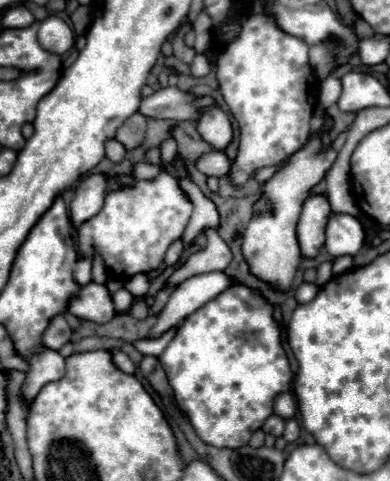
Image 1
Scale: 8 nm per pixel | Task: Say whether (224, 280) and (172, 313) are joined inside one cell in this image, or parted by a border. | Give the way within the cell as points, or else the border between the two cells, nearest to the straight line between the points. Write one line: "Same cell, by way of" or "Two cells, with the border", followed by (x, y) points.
Same cell, by way of (184, 299)

